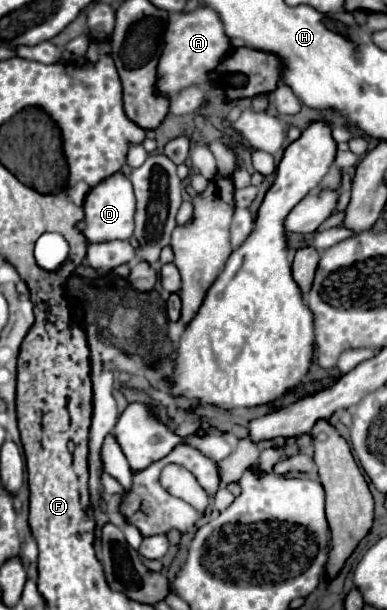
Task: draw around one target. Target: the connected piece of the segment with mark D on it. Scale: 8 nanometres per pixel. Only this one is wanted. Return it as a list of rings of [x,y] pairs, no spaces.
[[[122,171],[110,175],[110,179],[102,179],[102,183],[94,185],[84,199],[84,229],[82,235],[88,243],[106,243],[110,239],[130,239],[134,235],[134,189]]]

